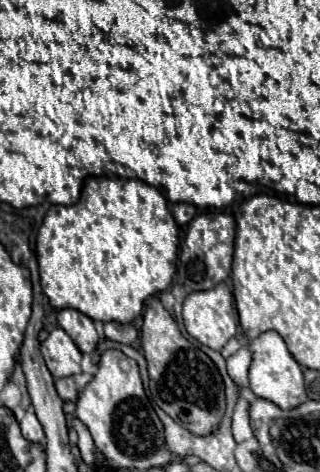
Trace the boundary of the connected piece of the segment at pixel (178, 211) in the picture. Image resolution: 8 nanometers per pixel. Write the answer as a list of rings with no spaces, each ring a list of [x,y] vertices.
[[[177,203],[177,205],[171,205],[171,213],[177,221],[177,225],[187,225],[191,223],[191,217],[197,215],[197,209],[193,205],[187,205],[187,203]]]

